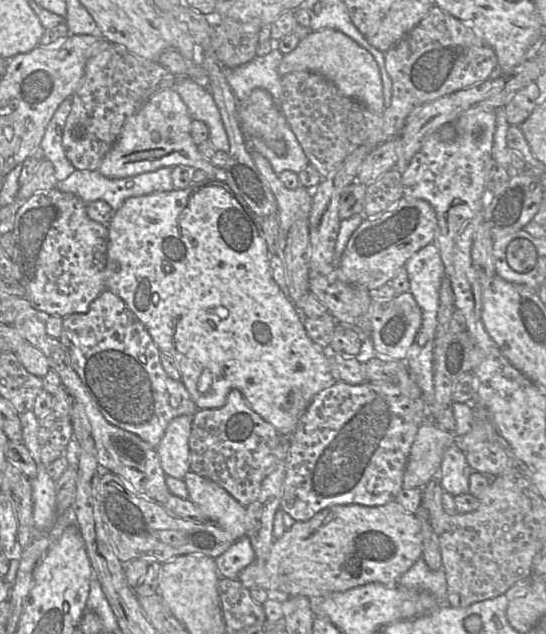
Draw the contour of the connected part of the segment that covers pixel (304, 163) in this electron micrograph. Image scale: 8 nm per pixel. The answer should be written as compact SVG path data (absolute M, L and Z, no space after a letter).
M289 126L284 128L282 135L287 145L286 154L283 156L278 156L260 139L247 140L248 147L260 152L277 175L285 170L298 174L310 164L309 160Z

